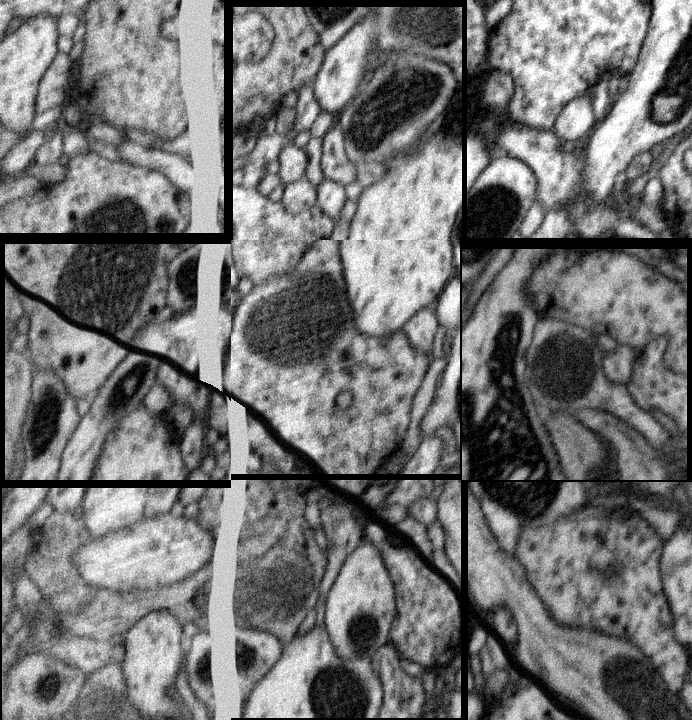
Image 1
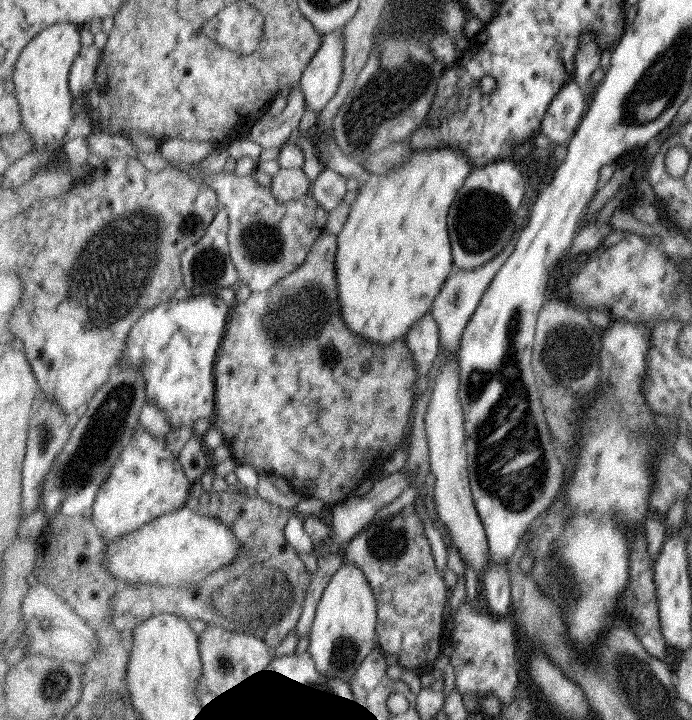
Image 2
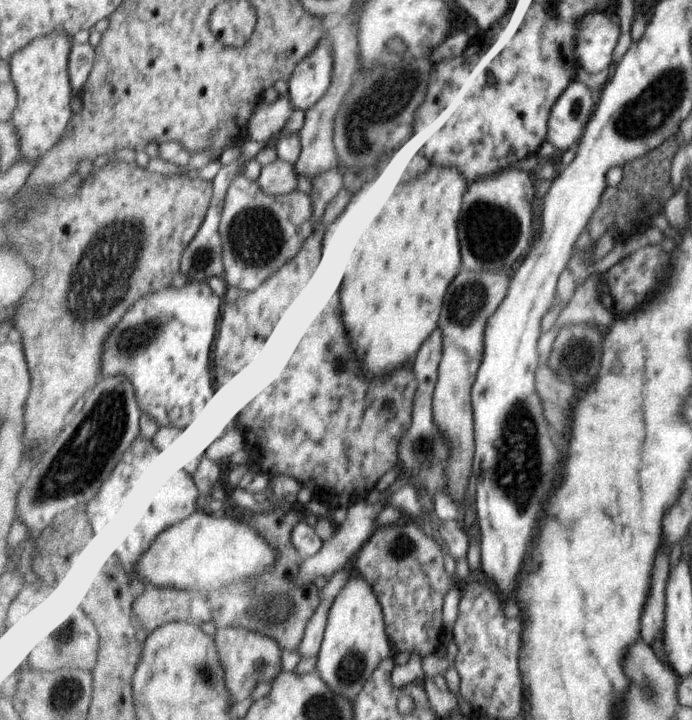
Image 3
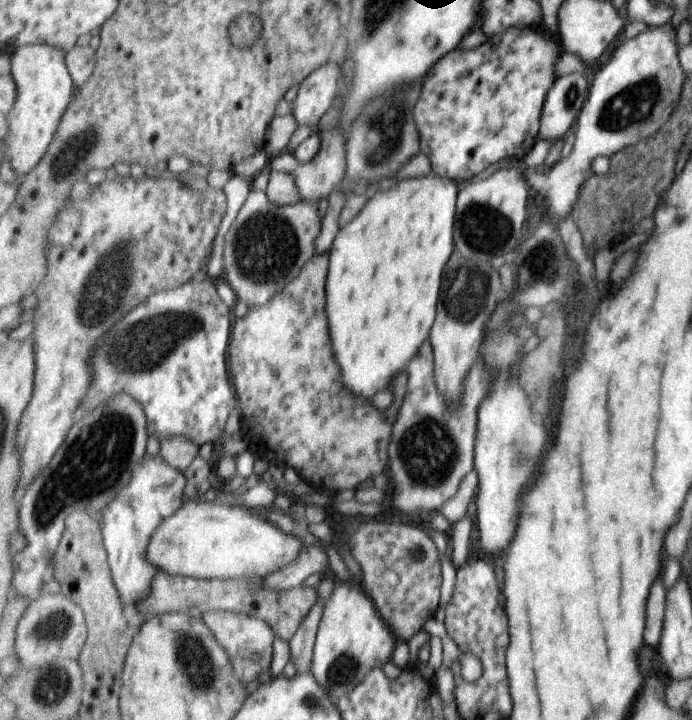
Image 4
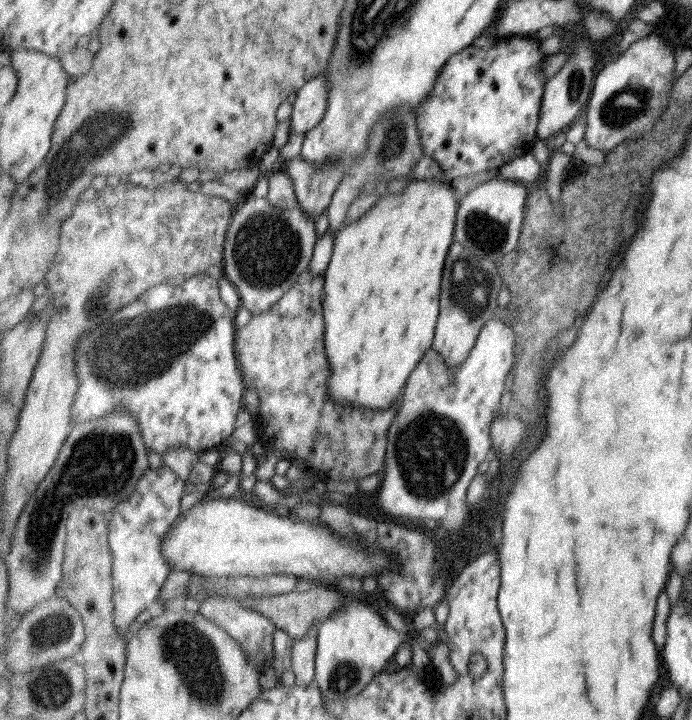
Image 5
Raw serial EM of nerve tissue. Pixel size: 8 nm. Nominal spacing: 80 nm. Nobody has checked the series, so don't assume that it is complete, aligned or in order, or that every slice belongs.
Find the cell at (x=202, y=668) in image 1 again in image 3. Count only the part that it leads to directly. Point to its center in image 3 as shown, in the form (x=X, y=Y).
(x=248, y=658)

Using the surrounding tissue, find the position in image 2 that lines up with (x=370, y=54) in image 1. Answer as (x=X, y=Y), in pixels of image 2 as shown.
(x=360, y=44)

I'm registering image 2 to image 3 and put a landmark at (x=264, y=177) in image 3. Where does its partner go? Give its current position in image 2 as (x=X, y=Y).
(x=274, y=185)

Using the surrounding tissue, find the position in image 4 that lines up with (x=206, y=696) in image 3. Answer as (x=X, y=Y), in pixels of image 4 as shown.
(x=196, y=688)

